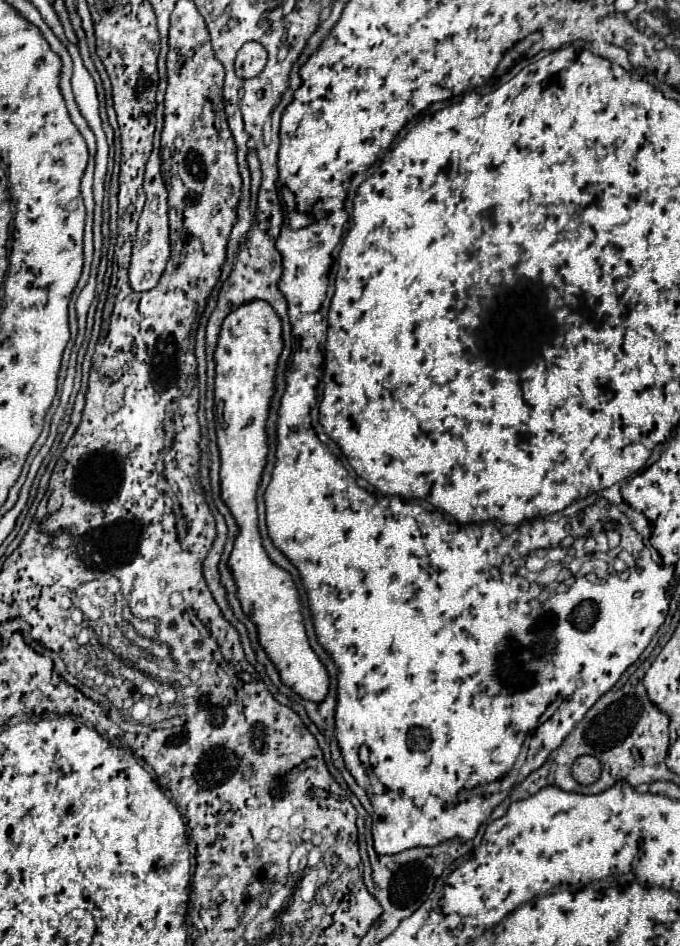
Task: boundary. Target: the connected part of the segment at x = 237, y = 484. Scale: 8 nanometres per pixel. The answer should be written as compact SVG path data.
M254 299L252 303L242 303L222 321L222 329L218 333L218 343L214 351L214 401L222 403L222 421L226 423L226 427L216 429L222 461L220 497L228 505L240 529L228 559L228 567L238 587L236 595L242 605L242 611L256 625L258 641L264 647L270 661L274 663L274 667L278 669L282 683L296 691L300 697L320 703L328 693L328 673L308 643L296 585L288 571L284 571L268 559L258 533L256 489L260 483L262 469L266 465L268 445L264 427L270 397L274 395L274 373L280 353L282 323L270 303L260 299Z

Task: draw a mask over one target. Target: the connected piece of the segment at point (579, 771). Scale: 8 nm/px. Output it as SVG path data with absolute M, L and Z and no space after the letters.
M582 755L572 765L572 775L578 783L590 785L600 777L600 761L594 755Z

